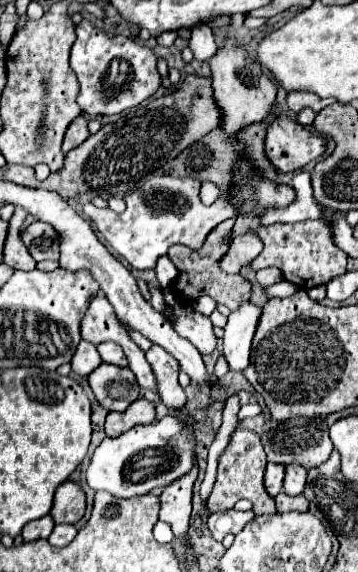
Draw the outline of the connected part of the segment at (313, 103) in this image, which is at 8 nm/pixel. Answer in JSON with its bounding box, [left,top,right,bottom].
[287,91,333,113]

